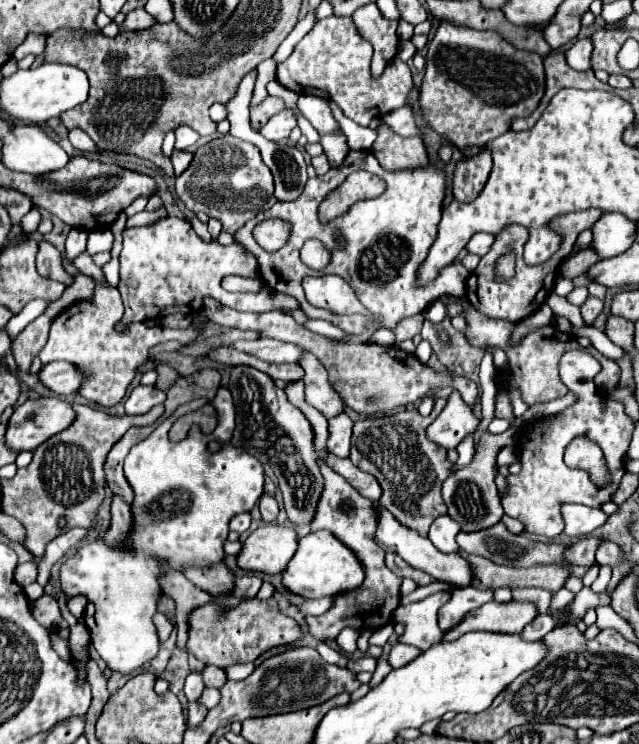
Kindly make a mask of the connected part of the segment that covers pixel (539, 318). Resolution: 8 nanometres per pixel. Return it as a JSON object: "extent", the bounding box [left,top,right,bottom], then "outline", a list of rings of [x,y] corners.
{"extent":[512,304,554,338],"outline":[[[544,304],[540,310],[534,312],[534,316],[528,316],[526,320],[520,322],[520,326],[518,326],[516,332],[512,334],[512,338],[520,338],[524,332],[528,334],[528,332],[534,330],[534,328],[542,328],[542,326],[546,326],[546,324],[552,324],[552,318],[554,318],[552,310],[548,308],[548,304]]]}

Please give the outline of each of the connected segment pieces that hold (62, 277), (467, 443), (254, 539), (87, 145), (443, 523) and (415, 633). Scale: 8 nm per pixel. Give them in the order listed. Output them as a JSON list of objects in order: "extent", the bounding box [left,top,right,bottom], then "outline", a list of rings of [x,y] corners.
[{"extent":[36,242,74,287],"outline":[[[40,242],[40,250],[38,250],[38,256],[36,256],[36,266],[38,266],[38,272],[42,276],[58,280],[67,287],[74,282],[74,277],[68,274],[62,266],[60,252],[50,242]]]},{"extent":[454,434,474,470],"outline":[[[468,434],[468,436],[458,444],[456,450],[458,450],[460,458],[458,458],[458,462],[454,464],[454,470],[470,464],[470,460],[472,460],[472,456],[474,456],[474,434]]]},{"extent":[238,524,298,574],"outline":[[[262,524],[256,528],[238,554],[238,564],[250,572],[278,574],[286,570],[298,548],[296,530],[290,526]]]},{"extent":[70,128,96,152],"outline":[[[80,128],[70,130],[70,142],[72,142],[74,148],[80,148],[80,150],[84,150],[84,152],[94,152],[94,150],[96,150],[96,144],[94,144],[94,142],[90,140],[90,136],[88,136],[84,130],[80,130]]]},{"extent":[428,514,460,552],"outline":[[[448,514],[444,516],[438,516],[432,526],[430,526],[430,534],[428,538],[434,542],[434,546],[440,550],[440,552],[456,552],[458,550],[458,544],[456,544],[456,534],[460,532],[460,526],[448,518]]]},{"extent":[398,592,450,652],"outline":[[[438,592],[410,606],[400,606],[398,620],[406,624],[406,630],[398,638],[398,642],[416,646],[422,652],[434,644],[440,644],[444,632],[438,626],[438,610],[448,600],[450,600],[450,592]]]}]

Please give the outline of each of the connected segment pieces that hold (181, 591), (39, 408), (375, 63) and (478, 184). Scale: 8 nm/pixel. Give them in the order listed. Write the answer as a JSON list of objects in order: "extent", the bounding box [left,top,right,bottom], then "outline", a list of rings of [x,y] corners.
[{"extent":[162,570,214,650],"outline":[[[168,570],[168,574],[162,578],[164,594],[170,596],[176,604],[176,630],[178,630],[178,648],[186,650],[186,618],[190,616],[190,610],[210,604],[214,600],[212,594],[200,590],[194,586],[184,574],[176,570]]]},{"extent":[6,396,74,450],"outline":[[[54,396],[26,400],[14,408],[6,430],[6,444],[12,450],[34,450],[54,434],[66,430],[70,422],[74,422],[70,402]]]},{"extent":[352,2,398,76],"outline":[[[374,2],[360,6],[352,20],[360,32],[362,38],[366,38],[374,46],[374,58],[372,58],[372,74],[380,76],[384,66],[396,56],[398,52],[398,22],[386,20],[378,6]]]},{"extent":[454,148,492,202],"outline":[[[484,148],[474,158],[464,158],[454,170],[454,198],[458,202],[472,202],[482,192],[492,170],[490,150]]]}]

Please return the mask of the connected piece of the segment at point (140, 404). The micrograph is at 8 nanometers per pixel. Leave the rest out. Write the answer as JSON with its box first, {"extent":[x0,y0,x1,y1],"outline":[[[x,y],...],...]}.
{"extent":[126,386,166,414],"outline":[[[136,386],[130,396],[126,398],[126,414],[146,414],[156,404],[162,404],[166,400],[166,394],[154,386]]]}

